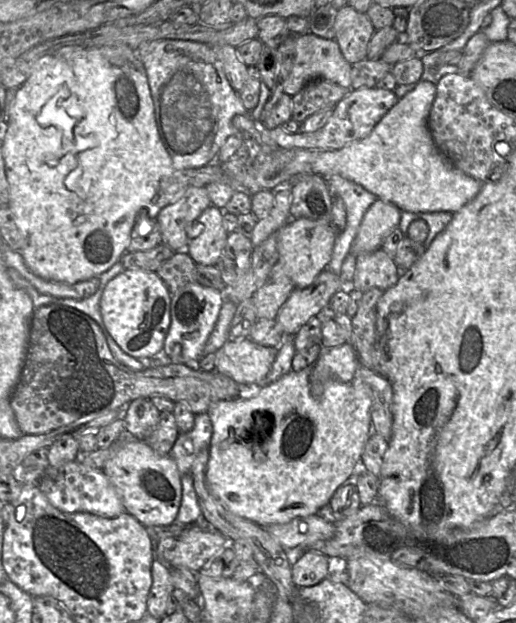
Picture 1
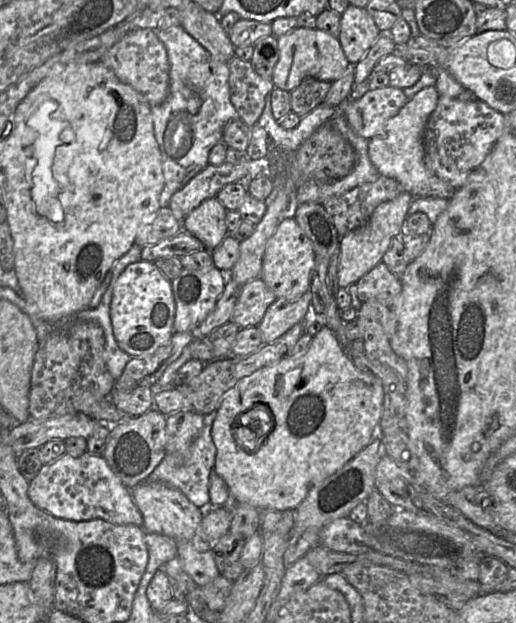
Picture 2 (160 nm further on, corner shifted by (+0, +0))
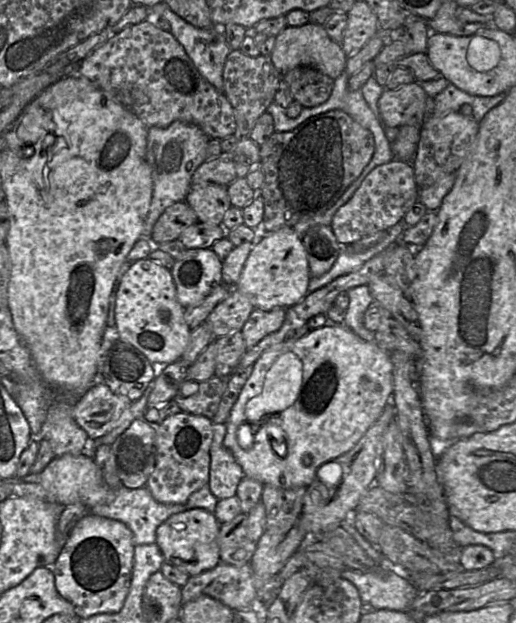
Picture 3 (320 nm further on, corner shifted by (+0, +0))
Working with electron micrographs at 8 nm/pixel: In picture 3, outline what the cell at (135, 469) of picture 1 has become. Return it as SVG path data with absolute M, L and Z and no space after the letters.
M191 509L174 514L156 530L155 544L161 550L166 563L188 576L196 576L215 568L221 561L219 555L220 523L214 514L204 509Z

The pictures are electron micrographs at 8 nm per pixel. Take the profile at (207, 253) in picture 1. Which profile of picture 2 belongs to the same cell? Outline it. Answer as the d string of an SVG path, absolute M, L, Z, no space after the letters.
M216 197L206 199L183 220L183 230L199 239L205 249L212 251L228 235L226 211Z

